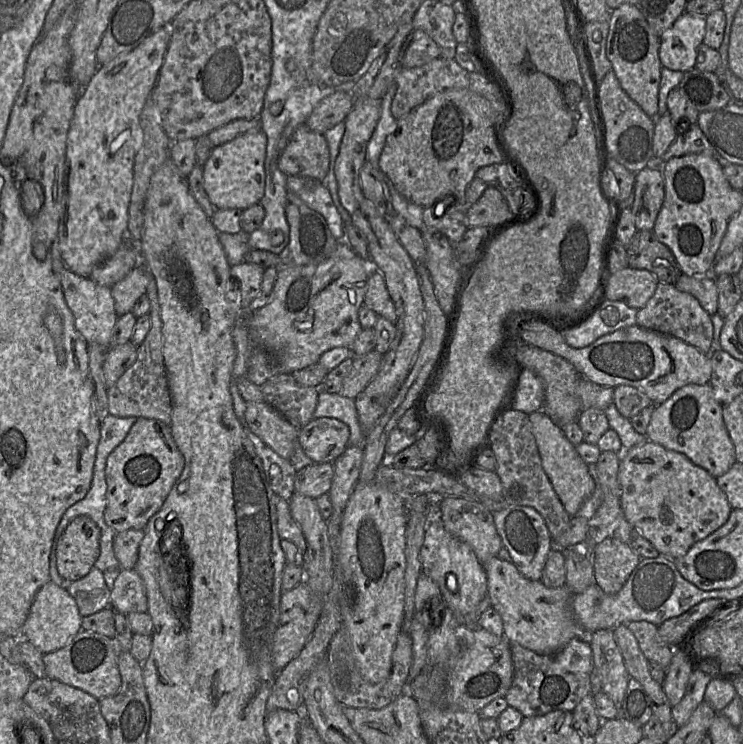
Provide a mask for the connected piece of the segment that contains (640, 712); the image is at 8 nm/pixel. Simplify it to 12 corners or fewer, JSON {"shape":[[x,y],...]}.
{"shape":[[630,678],[618,718],[644,726],[653,711],[648,694]]}

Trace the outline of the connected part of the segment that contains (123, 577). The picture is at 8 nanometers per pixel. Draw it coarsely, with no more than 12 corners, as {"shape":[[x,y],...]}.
{"shape":[[122,569],[114,582],[115,612],[147,612],[143,580]]}

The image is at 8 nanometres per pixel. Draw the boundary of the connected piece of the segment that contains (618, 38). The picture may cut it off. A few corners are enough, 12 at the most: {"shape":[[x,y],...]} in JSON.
{"shape":[[638,5],[611,11],[606,56],[622,89],[658,111],[659,36]]}

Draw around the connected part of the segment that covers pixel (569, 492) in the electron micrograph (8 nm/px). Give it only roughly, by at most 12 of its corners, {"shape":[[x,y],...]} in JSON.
{"shape":[[543,411],[529,414],[543,470],[576,516],[595,490],[588,465]]}

